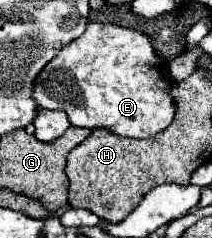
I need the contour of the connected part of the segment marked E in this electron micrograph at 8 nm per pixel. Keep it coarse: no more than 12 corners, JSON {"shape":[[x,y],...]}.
{"shape":[[87,23],[33,81],[71,125],[151,137],[175,115],[145,33]]}

